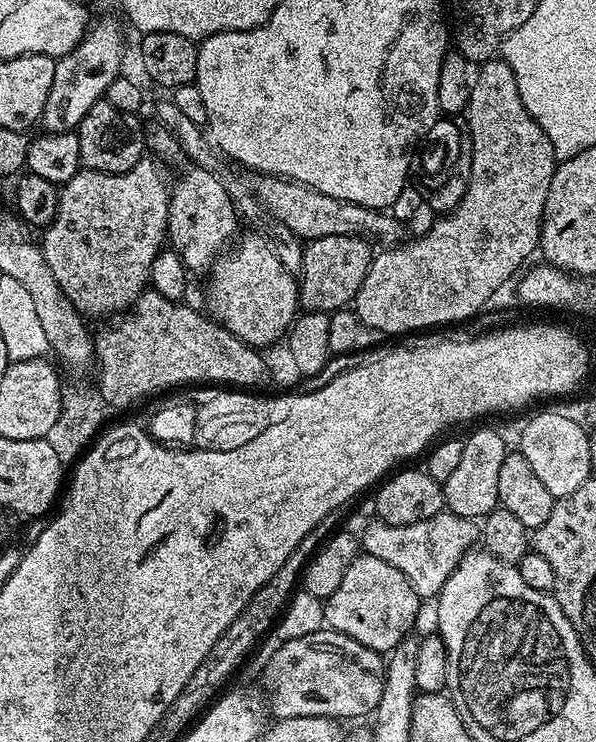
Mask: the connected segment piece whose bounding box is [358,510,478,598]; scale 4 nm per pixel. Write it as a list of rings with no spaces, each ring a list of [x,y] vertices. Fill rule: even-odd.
[[[447,510],[434,514],[434,518],[429,520],[410,522],[406,526],[390,526],[385,520],[379,518],[373,521],[373,524],[365,526],[364,533],[359,533],[361,549],[369,556],[382,558],[382,562],[390,562],[394,570],[402,570],[402,574],[406,574],[406,582],[410,582],[410,586],[414,586],[414,590],[422,598],[439,597],[446,578],[456,569],[458,562],[462,562],[464,555],[473,551],[475,544],[472,543],[477,543],[478,540],[477,521],[467,520]]]

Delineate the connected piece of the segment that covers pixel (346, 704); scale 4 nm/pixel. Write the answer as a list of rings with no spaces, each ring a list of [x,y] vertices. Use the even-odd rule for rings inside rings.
[[[327,626],[318,629],[316,633],[285,640],[277,645],[272,657],[264,664],[264,688],[268,691],[266,704],[276,720],[303,716],[330,716],[341,722],[347,722],[351,716],[371,717],[375,713],[384,689],[386,660],[381,653],[370,650],[370,646],[362,646],[362,642],[354,642],[354,638]]]

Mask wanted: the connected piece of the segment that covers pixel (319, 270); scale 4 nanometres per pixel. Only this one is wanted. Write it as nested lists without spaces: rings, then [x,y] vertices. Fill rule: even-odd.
[[[327,236],[307,241],[302,272],[298,277],[299,307],[329,314],[347,309],[355,301],[370,270],[373,255],[373,245],[363,236]]]

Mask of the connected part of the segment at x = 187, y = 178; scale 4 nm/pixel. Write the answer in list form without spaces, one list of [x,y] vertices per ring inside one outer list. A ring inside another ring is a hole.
[[[197,166],[189,169],[170,188],[167,239],[170,241],[171,251],[180,255],[189,273],[196,274],[203,268],[204,271],[211,269],[217,257],[233,243],[237,235],[238,215],[230,195],[226,194],[213,173]]]

